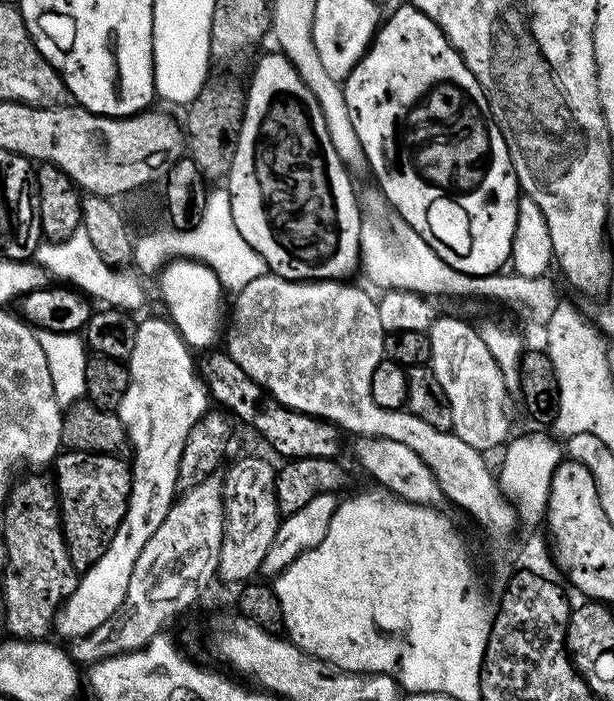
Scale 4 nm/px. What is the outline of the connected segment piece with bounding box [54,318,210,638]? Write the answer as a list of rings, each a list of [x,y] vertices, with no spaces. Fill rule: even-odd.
[[[171,319],[144,320],[135,325],[132,354],[127,361],[128,385],[118,415],[128,431],[132,466],[133,492],[128,499],[124,520],[118,526],[106,554],[94,562],[77,579],[74,594],[56,613],[55,631],[67,638],[85,636],[106,622],[122,606],[134,562],[142,554],[142,546],[150,542],[150,534],[162,526],[162,518],[172,509],[178,489],[178,462],[190,426],[209,411],[208,386],[200,377],[193,349],[188,347]],[[173,495],[173,496],[172,496]]]

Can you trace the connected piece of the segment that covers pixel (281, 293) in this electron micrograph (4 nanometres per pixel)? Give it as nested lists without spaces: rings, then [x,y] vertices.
[[[263,274],[254,278],[248,285],[235,293],[236,305],[232,308],[232,325],[227,325],[228,344],[226,350],[246,370],[246,374],[254,382],[258,382],[269,396],[273,396],[279,404],[286,405],[287,408],[294,409],[295,412],[305,412],[311,416],[321,416],[323,420],[328,420],[335,424],[337,428],[345,433],[353,432],[360,438],[380,438],[384,435],[385,422],[382,416],[382,406],[374,402],[372,397],[372,379],[374,370],[380,365],[381,360],[385,359],[384,338],[386,335],[384,319],[380,317],[380,306],[375,299],[371,300],[366,293],[354,285],[352,282],[341,282],[338,280],[287,280],[275,274]]]

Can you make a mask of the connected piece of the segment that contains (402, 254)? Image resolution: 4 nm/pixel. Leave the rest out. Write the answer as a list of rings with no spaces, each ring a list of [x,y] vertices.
[[[365,215],[360,221],[360,264],[362,272],[369,276],[376,284],[388,284],[392,290],[415,290],[423,295],[434,294],[470,294],[472,296],[484,296],[496,300],[510,300],[520,302],[528,306],[528,314],[531,322],[547,327],[556,311],[559,311],[558,288],[548,274],[517,274],[515,272],[499,272],[486,276],[470,276],[455,271],[453,267],[443,264],[430,250],[430,246],[417,232],[403,230],[395,236],[388,229],[384,220],[376,216]]]

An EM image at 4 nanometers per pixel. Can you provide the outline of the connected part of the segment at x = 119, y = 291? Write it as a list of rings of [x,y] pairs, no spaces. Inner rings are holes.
[[[83,230],[68,240],[41,241],[35,250],[34,260],[43,266],[47,273],[60,276],[66,282],[72,283],[83,293],[90,295],[93,299],[98,298],[109,307],[119,308],[120,311],[135,312],[144,302],[144,290],[140,281],[141,277],[132,270],[123,270],[110,267],[92,246],[88,234]]]

